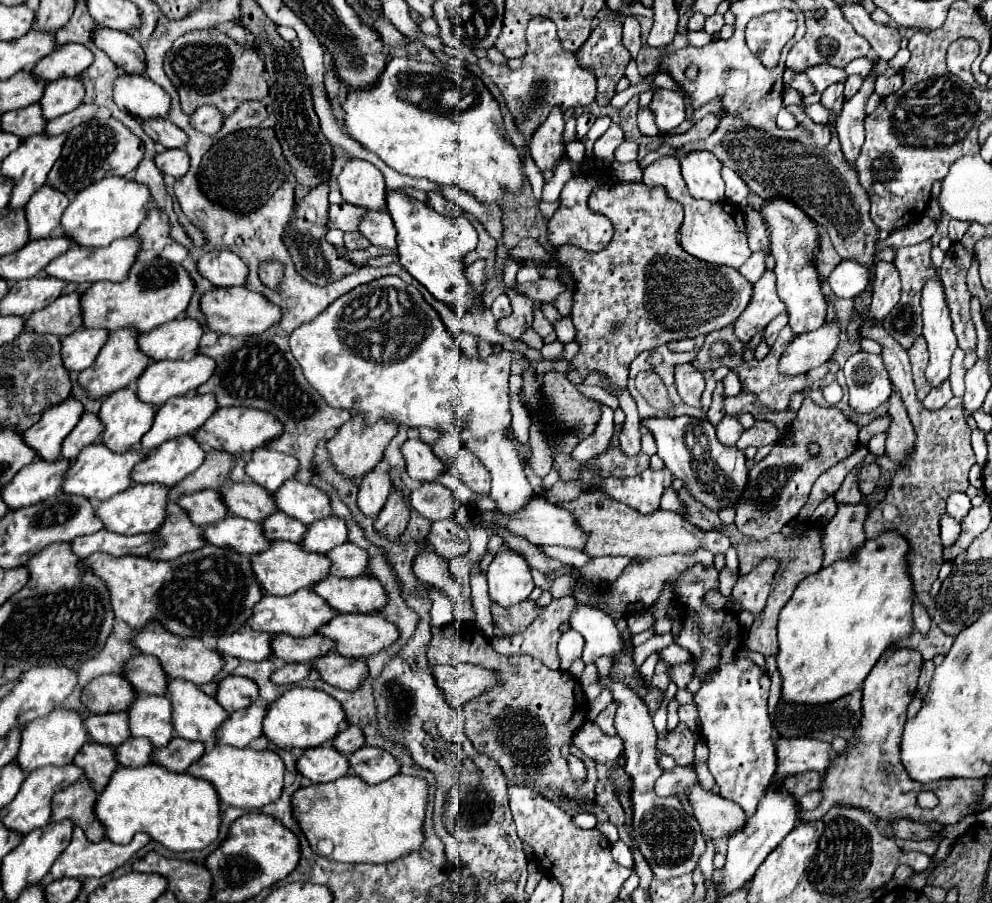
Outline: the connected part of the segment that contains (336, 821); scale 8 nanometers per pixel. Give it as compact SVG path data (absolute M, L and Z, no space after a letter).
M346 775L330 783L316 783L300 787L292 795L294 817L304 829L308 843L314 853L340 861L340 863L390 863L404 855L418 851L424 843L424 819L428 805L428 783L426 779L412 775L396 775L384 783L370 785L356 775Z

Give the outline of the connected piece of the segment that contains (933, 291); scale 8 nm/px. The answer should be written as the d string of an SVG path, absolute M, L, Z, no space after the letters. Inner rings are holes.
M930 277L922 289L922 321L930 363L926 369L926 377L932 387L938 387L950 375L950 359L958 345L956 335L952 331L952 319L946 305L944 287L938 277Z

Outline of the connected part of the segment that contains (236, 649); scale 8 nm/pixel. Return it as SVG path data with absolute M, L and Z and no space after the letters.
M238 631L218 639L218 651L222 655L232 655L248 661L266 661L272 659L272 637L260 631Z

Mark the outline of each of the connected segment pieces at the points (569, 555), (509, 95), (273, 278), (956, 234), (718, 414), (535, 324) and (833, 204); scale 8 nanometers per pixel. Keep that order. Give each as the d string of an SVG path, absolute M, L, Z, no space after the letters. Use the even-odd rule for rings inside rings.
M542 545L541 549L548 557L558 559L563 564L571 564L576 569L584 566L590 559L588 555L575 549L550 545Z
M534 17L528 23L526 41L528 51L522 57L520 69L510 69L508 65L492 65L486 61L484 49L478 49L476 55L480 57L480 67L484 73L490 75L492 81L500 87L506 105L512 111L524 137L532 137L532 131L536 131L536 127L546 119L554 105L562 107L562 111L570 111L592 103L596 97L596 75L578 63L576 53L562 49L556 35L556 25L548 17Z
M268 263L268 265L260 267L260 279L262 279L262 283L276 287L280 283L280 263Z
M952 219L952 221L950 221L950 235L948 235L948 237L950 237L952 241L960 241L962 235L966 233L968 225L970 225L970 223L966 223L966 221L954 221L954 219Z
M722 383L716 385L716 391L714 391L714 399L712 399L712 405L710 405L710 411L706 413L708 415L708 421L712 425L718 425L722 421L722 417L726 415L724 413L724 407L722 407L722 401L724 401L724 395L722 395Z
M536 305L536 307L534 307L534 321L532 321L532 329L534 329L534 331L538 331L538 333L540 333L540 337L550 335L550 321L544 317L544 313L542 313L542 307L540 307L540 305Z
M724 117L716 131L702 141L696 141L700 149L712 151L726 167L734 169L750 187L752 193L762 199L770 199L772 195L784 195L800 205L810 219L814 219L820 227L826 227L834 249L842 259L852 259L864 265L868 271L874 265L878 227L870 219L870 201L868 193L860 187L858 175L852 165L846 161L836 125L832 129L832 141L826 149L820 151L784 151L784 143L754 131L740 119Z

